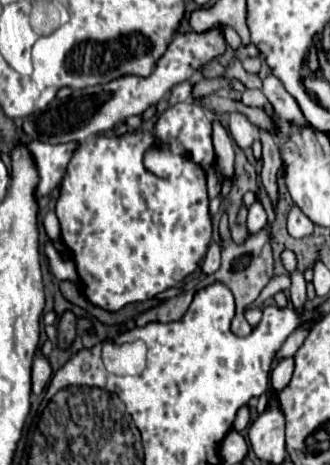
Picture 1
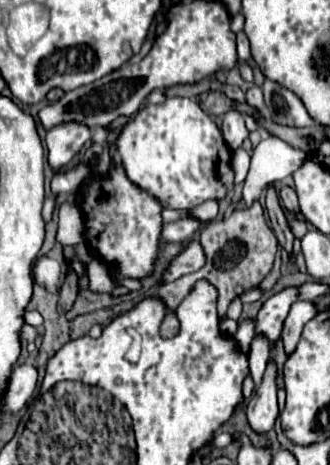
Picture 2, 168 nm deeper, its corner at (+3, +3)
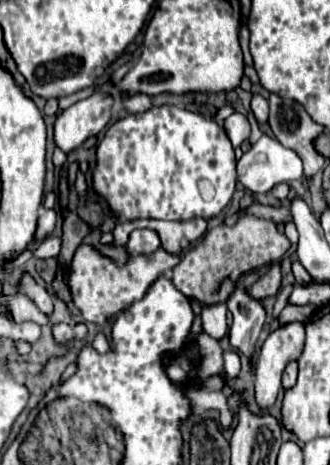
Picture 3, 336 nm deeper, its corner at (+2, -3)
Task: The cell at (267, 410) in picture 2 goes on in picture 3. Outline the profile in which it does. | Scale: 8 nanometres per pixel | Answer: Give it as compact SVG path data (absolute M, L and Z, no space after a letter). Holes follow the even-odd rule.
M288 324L270 332L262 344L262 352L256 364L256 402L262 410L268 410L280 390L280 378L284 366L290 360L298 360L304 348L304 324Z

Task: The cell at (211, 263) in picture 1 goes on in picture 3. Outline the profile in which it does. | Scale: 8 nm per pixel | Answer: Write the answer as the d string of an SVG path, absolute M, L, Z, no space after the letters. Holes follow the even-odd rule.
M78 246L72 266L70 266L70 276L68 276L74 306L80 310L80 316L84 320L104 324L106 320L110 320L112 316L116 316L130 304L134 304L136 300L142 300L146 296L146 292L150 290L150 286L160 276L170 272L180 260L182 260L182 256L170 254L164 248L158 248L154 254L134 256L134 258L130 258L130 262L126 266L116 266L112 260L100 256L90 246Z

